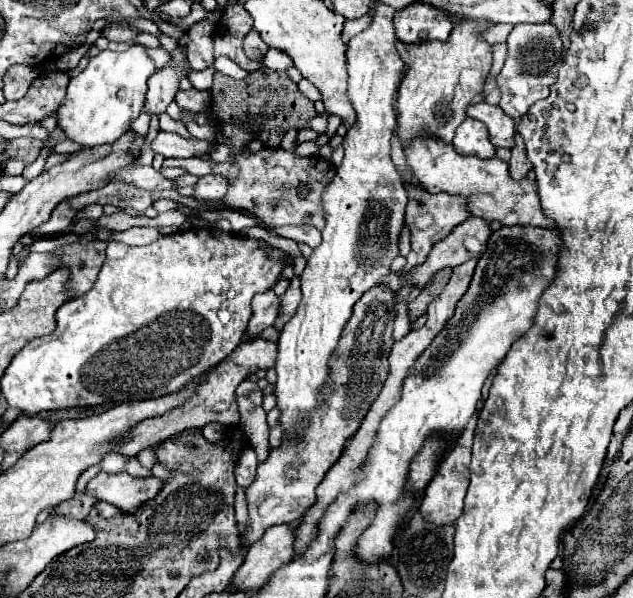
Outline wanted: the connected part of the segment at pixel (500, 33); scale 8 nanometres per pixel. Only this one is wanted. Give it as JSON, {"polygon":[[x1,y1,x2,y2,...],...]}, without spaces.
{"polygon":[[491,25,487,31,485,31,485,39,493,45,493,43,505,43,505,39,507,39,507,35,511,33,511,29,513,27,509,27,509,25]]}

